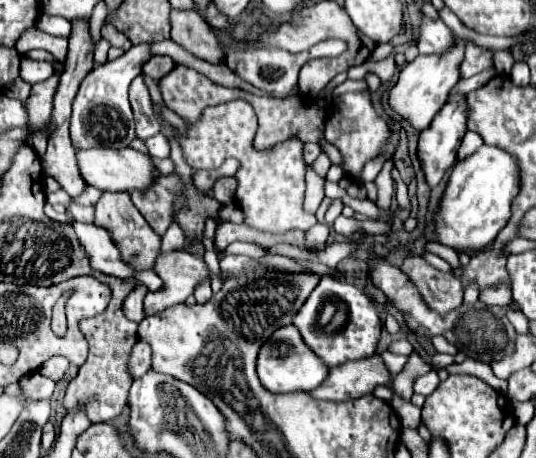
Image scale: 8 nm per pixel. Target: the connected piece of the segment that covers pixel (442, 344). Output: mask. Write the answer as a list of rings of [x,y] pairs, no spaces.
[[[438,335],[438,337],[434,337],[434,339],[432,339],[432,343],[434,343],[434,347],[436,347],[436,351],[438,351],[438,353],[452,353],[452,355],[456,355],[456,351],[458,351],[458,349],[456,349],[456,345],[452,345],[446,337],[440,337],[440,335]]]

